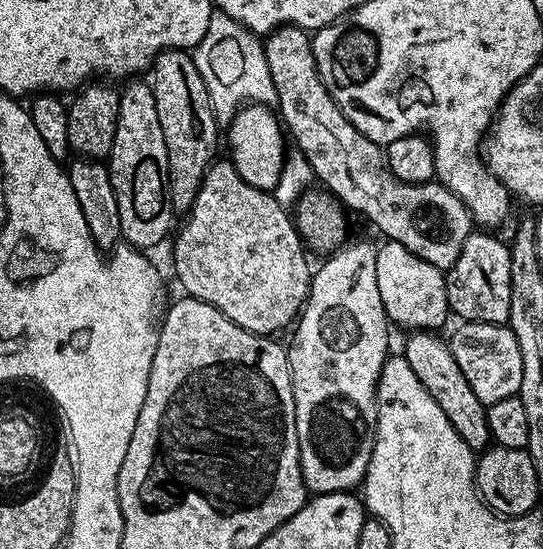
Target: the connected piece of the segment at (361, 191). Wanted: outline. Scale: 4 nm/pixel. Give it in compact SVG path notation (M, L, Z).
M279 25L264 38L263 44L267 71L271 71L271 83L275 83L276 108L279 110L280 120L292 144L293 141L297 144L294 145L296 152L303 154L313 169L314 178L332 193L346 210L354 209L355 212L362 213L382 233L385 241L403 243L403 247L419 255L419 259L427 259L427 263L439 267L442 271L448 271L455 259L459 259L459 251L475 225L473 218L469 216L468 207L436 179L410 185L400 181L392 173L386 150L378 142L367 139L367 135L360 133L345 118L343 111L339 111L327 87L323 87L323 79L319 79L317 64L313 62L313 38L306 30L297 25Z

